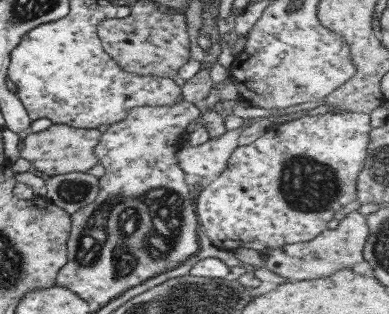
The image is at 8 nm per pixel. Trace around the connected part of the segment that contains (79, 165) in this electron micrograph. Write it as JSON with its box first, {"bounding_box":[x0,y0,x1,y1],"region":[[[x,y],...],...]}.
{"bounding_box":[19,124,101,177],"region":[[[53,124],[42,132],[34,132],[20,139],[19,156],[28,160],[31,170],[37,174],[45,174],[48,177],[67,174],[70,172],[86,173],[98,159],[93,155],[92,149],[98,143],[101,129],[71,128],[64,124]]]}

